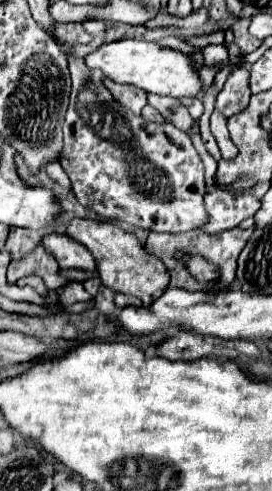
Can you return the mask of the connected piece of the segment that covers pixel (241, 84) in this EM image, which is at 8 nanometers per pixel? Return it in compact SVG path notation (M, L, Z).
M237 67L227 77L223 91L217 95L215 109L219 109L225 117L231 117L249 105L249 97L249 71L245 67Z

